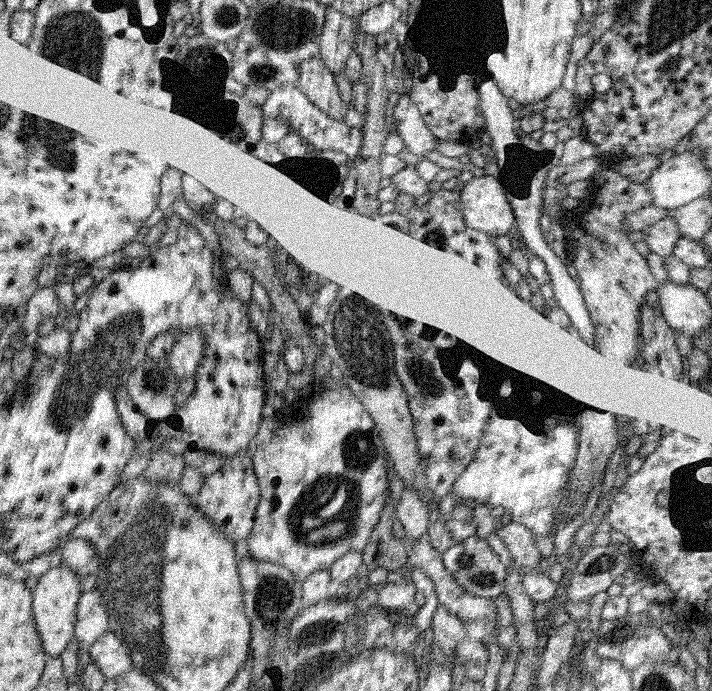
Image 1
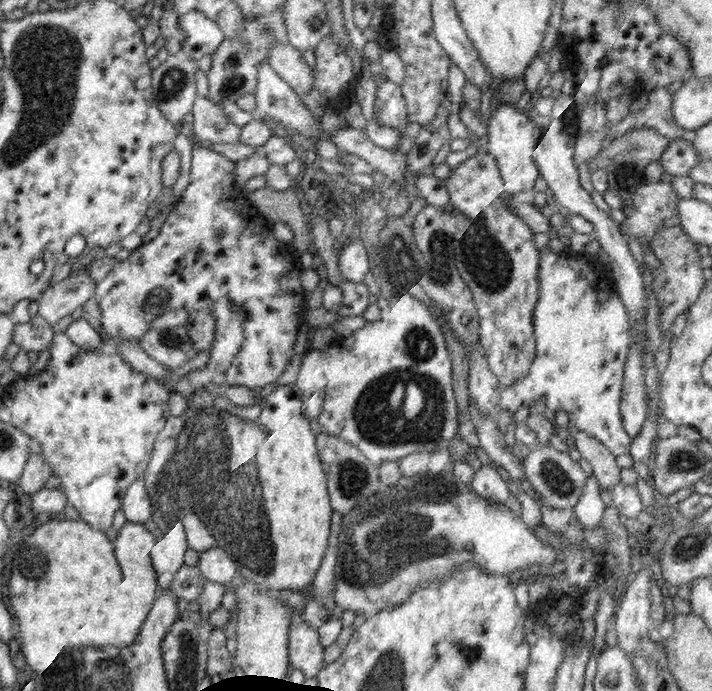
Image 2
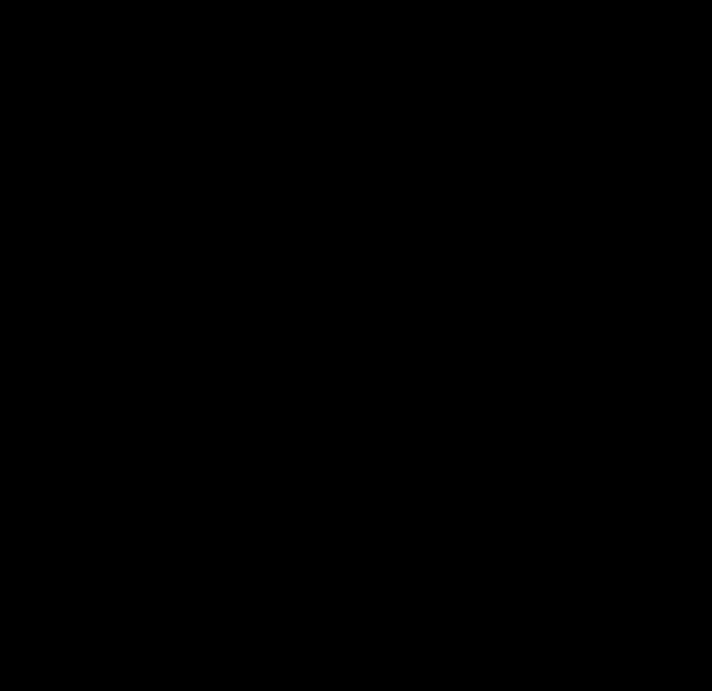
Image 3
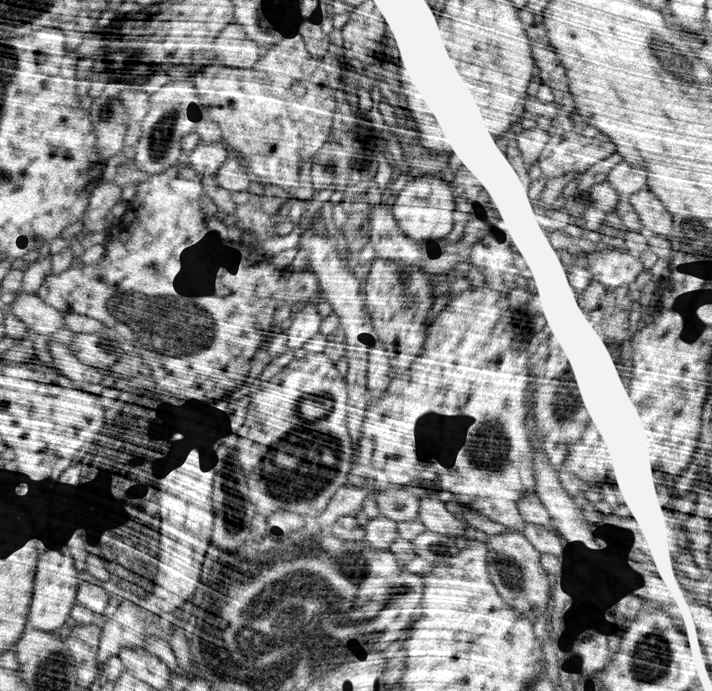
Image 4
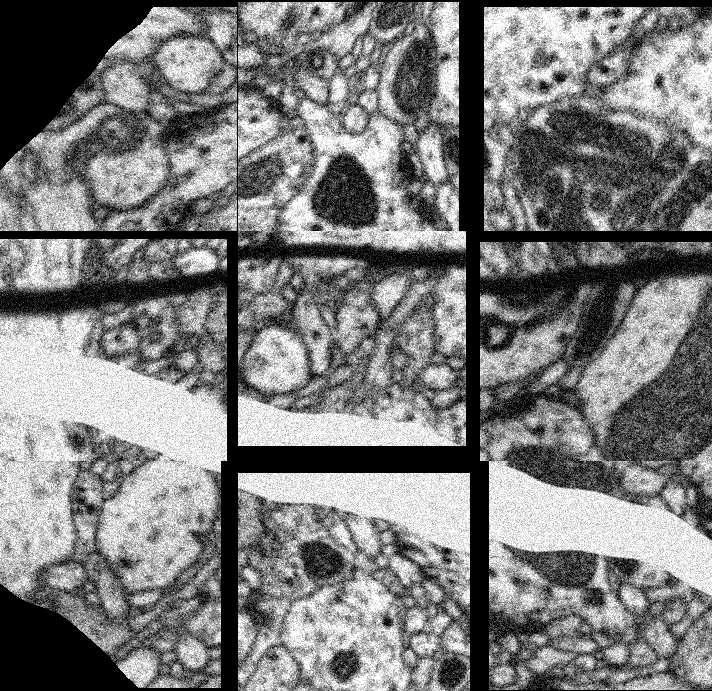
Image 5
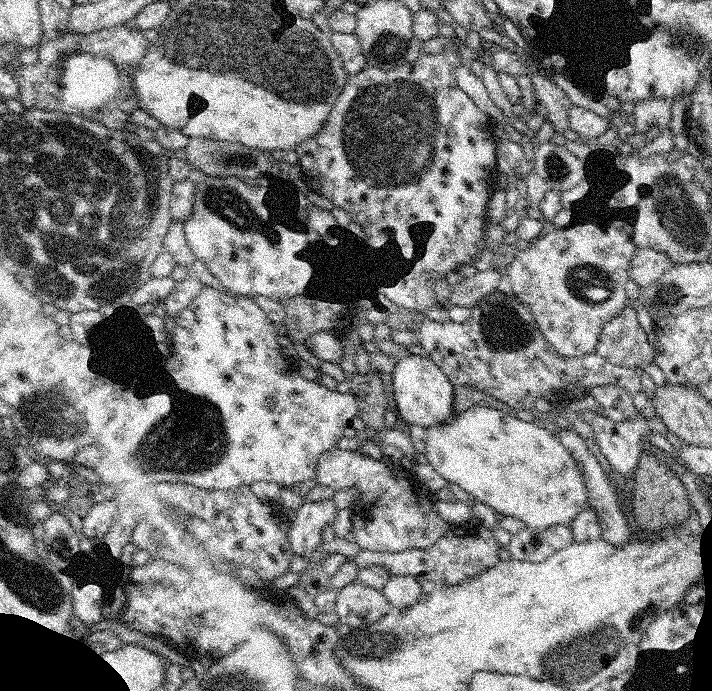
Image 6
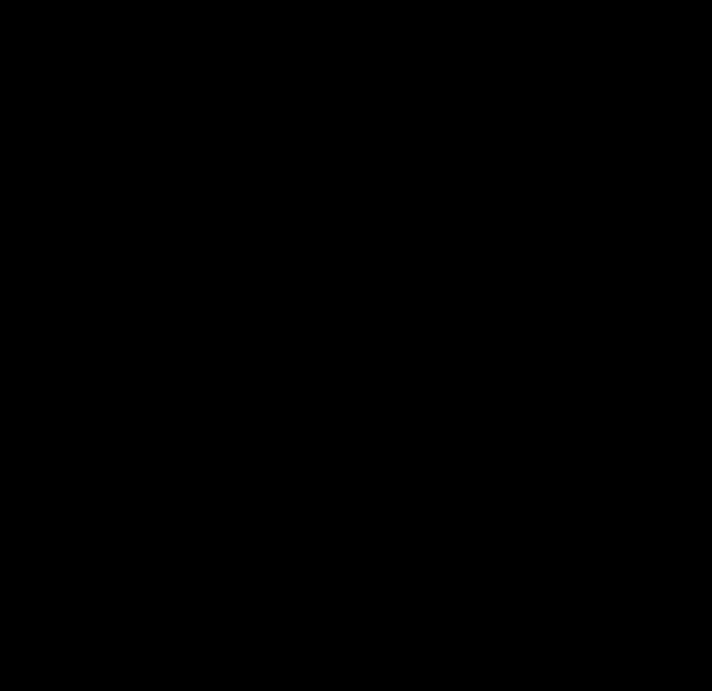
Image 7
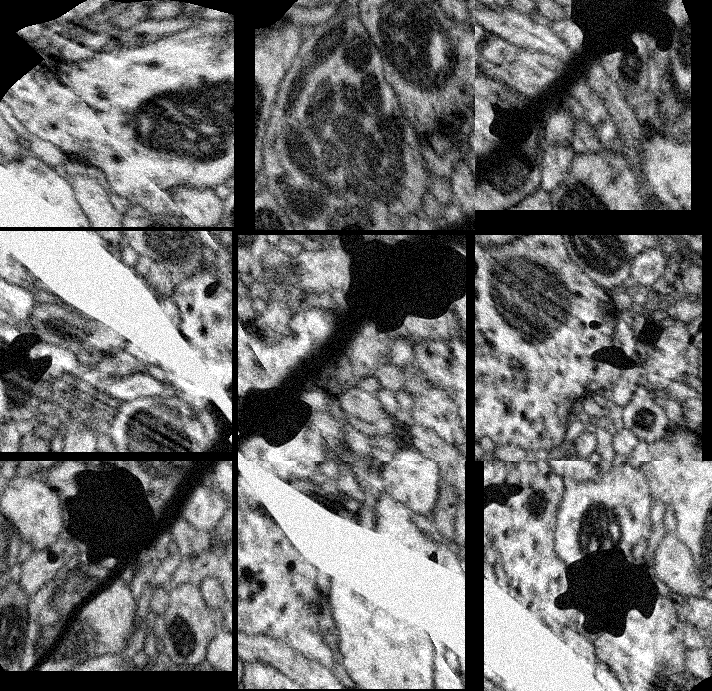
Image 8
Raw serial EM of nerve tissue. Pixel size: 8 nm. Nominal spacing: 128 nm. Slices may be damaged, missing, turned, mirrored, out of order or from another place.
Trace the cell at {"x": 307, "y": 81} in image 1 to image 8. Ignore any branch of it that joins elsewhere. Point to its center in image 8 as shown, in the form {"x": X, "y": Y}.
{"x": 673, "y": 563}

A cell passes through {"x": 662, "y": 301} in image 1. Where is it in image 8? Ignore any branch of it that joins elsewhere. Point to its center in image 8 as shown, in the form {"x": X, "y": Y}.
{"x": 201, "y": 507}

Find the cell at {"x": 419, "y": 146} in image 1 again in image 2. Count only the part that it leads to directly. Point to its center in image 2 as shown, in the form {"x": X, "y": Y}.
{"x": 390, "y": 108}

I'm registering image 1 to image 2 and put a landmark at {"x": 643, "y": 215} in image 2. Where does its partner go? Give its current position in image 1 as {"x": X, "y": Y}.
{"x": 605, "y": 281}

